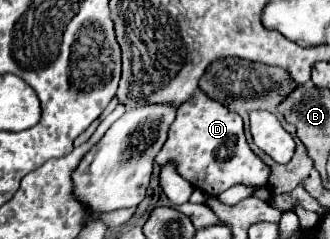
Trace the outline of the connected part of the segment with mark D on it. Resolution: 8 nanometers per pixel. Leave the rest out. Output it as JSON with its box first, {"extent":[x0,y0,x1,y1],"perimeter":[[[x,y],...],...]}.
{"extent":[155,91,269,197],"perimeter":[[[195,91],[195,95],[189,101],[183,101],[177,107],[177,117],[175,117],[175,121],[169,127],[169,137],[167,137],[163,149],[157,153],[155,163],[159,167],[165,167],[165,165],[173,163],[177,173],[183,179],[187,179],[193,187],[201,189],[205,195],[211,195],[211,197],[221,195],[225,189],[233,187],[235,183],[267,185],[267,177],[269,177],[269,167],[249,149],[249,145],[245,141],[241,117],[237,113],[229,111],[219,101],[213,101],[211,97],[207,97],[203,91]]]}

